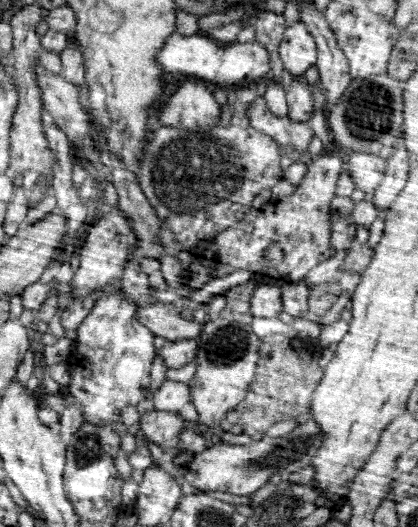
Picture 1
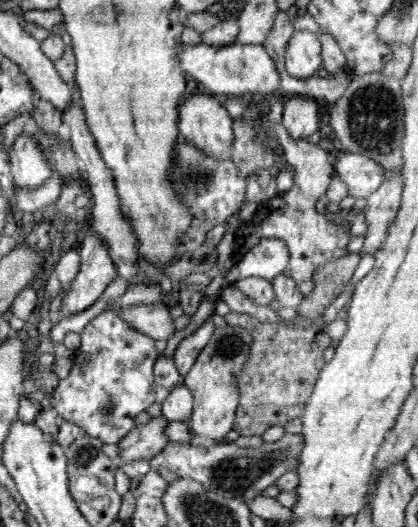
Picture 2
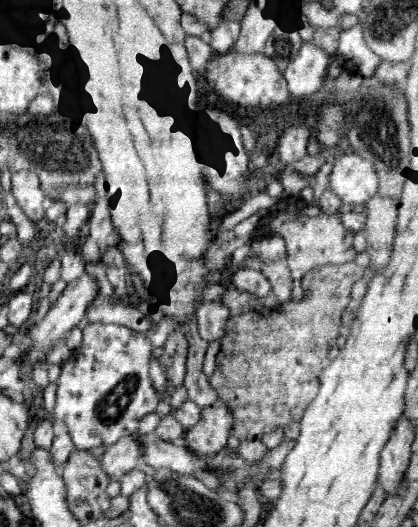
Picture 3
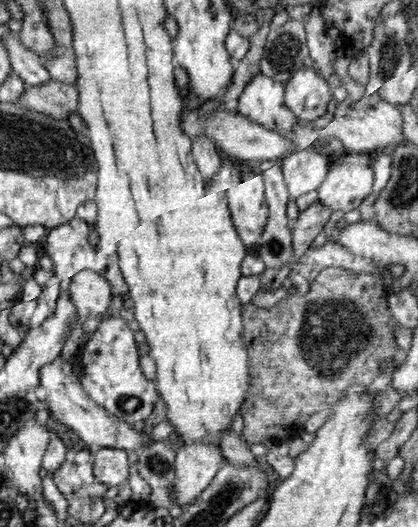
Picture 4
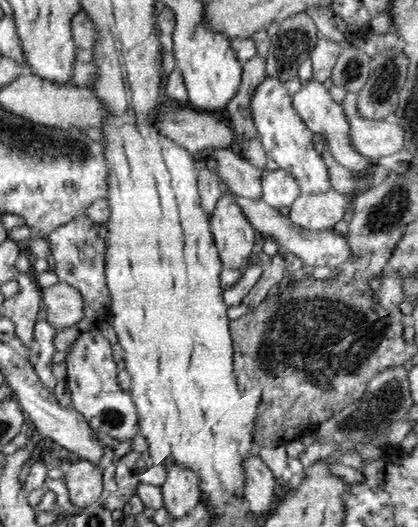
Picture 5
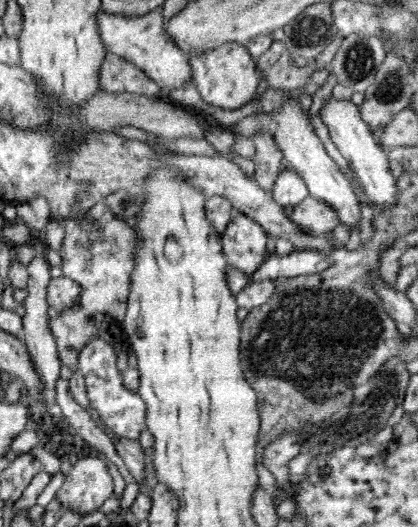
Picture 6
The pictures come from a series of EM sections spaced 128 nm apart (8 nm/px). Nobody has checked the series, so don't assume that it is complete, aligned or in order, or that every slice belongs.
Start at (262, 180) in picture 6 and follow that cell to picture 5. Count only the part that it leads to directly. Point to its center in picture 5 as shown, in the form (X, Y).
(256, 71)

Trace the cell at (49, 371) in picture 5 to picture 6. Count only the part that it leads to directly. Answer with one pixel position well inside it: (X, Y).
(78, 418)

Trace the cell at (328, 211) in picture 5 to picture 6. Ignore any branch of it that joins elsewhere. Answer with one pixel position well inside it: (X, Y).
(317, 217)

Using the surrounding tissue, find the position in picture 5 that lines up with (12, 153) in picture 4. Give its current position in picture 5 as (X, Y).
(13, 152)

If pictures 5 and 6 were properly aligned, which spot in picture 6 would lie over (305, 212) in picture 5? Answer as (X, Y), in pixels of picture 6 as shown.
(314, 206)

